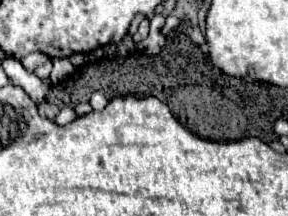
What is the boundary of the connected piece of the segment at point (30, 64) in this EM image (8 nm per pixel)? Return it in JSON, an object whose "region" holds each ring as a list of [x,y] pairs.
{"region":[[[33,52],[33,54],[29,54],[29,56],[25,56],[23,60],[21,60],[21,64],[25,66],[25,70],[29,70],[29,72],[35,72],[43,62],[47,62],[49,60],[49,56],[45,56],[45,54],[41,54],[41,52]]]}

